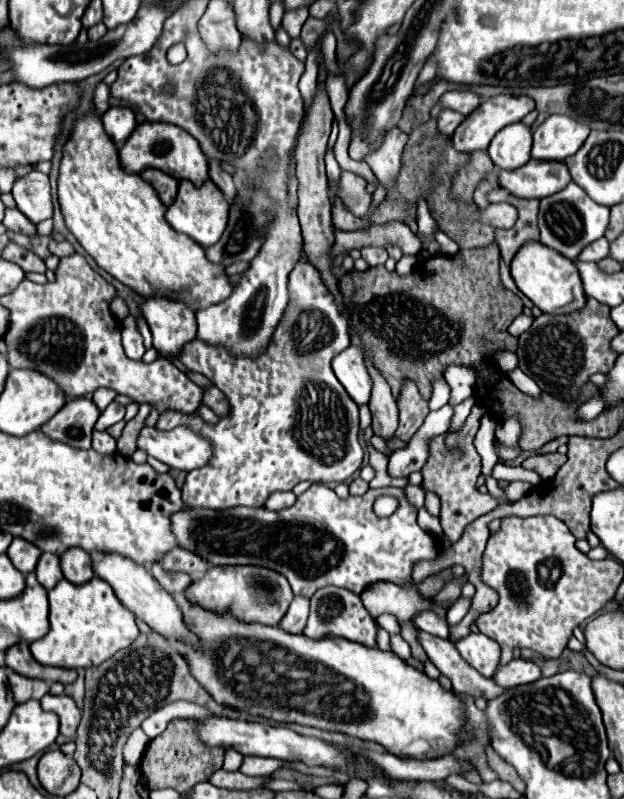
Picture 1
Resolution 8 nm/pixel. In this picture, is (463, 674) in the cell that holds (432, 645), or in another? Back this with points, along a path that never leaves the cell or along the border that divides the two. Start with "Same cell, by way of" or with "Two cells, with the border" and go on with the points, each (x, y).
Same cell, by way of (440, 658)

